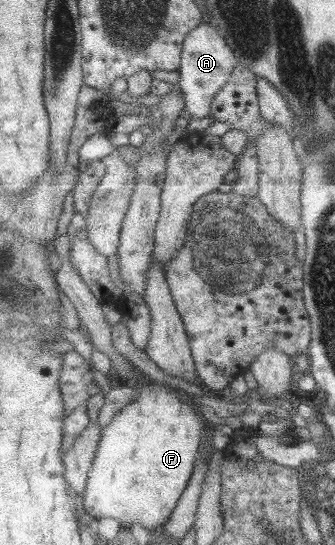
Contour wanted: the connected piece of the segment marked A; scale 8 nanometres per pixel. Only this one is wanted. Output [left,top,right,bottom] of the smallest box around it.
[177,22,237,119]

